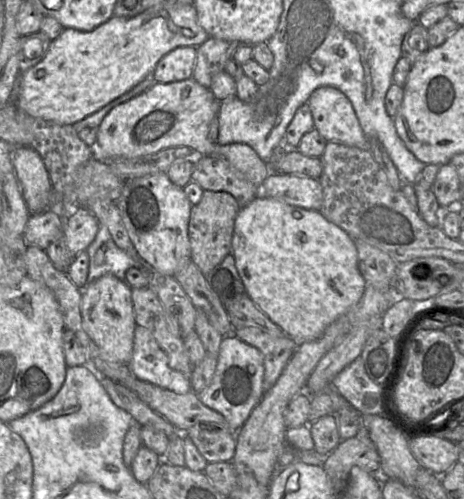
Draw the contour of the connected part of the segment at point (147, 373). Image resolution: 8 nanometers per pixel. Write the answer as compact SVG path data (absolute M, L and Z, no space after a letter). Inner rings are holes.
M143 326L135 327L132 357L128 366L141 381L177 394L192 391L190 377L170 367L167 355L153 334Z

